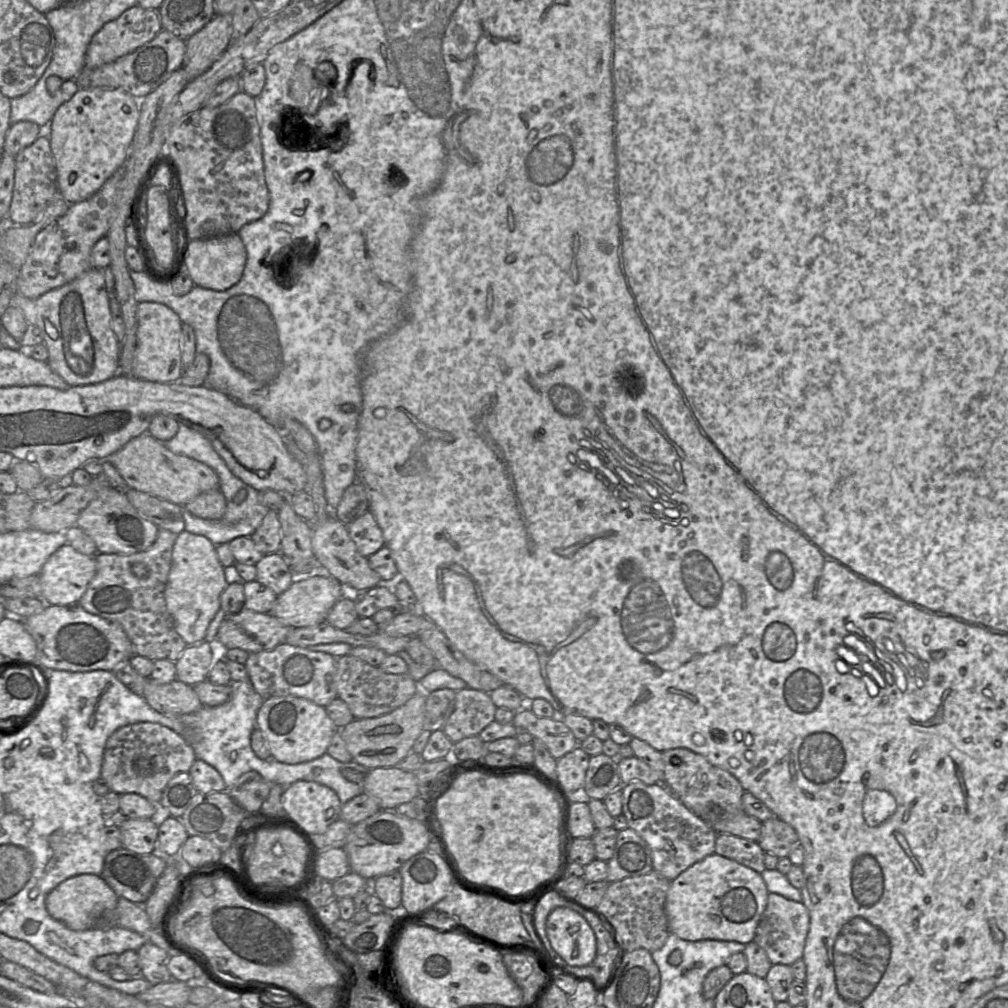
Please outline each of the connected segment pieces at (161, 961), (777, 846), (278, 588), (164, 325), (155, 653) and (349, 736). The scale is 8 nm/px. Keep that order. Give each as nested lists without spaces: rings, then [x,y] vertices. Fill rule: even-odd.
[[[147,942],[137,950],[137,955],[141,967],[141,977],[152,985],[172,980],[172,975],[167,968],[169,956],[165,950]]]
[[[773,815],[762,822],[761,834],[757,842],[764,852],[771,853],[779,859],[788,857],[799,843],[799,837],[790,824]]]
[[[280,553],[265,555],[256,565],[256,581],[271,589],[277,597],[284,593],[296,577]]]
[[[157,302],[137,303],[137,347],[133,365],[133,376],[152,382],[173,383],[179,381],[184,372],[181,356],[180,317],[168,306]]]
[[[159,529],[155,542],[145,551],[134,554],[105,554],[97,553],[96,573],[90,581],[87,590],[81,597],[79,604],[87,612],[119,623],[133,647],[133,655],[139,655],[153,660],[176,661],[188,646],[177,633],[173,619],[169,614],[165,602],[165,588],[172,565],[172,551],[177,534]]]
[[[419,691],[405,704],[390,713],[363,719],[354,719],[339,730],[353,761],[368,769],[394,767],[412,752],[412,746],[424,730],[427,693]]]

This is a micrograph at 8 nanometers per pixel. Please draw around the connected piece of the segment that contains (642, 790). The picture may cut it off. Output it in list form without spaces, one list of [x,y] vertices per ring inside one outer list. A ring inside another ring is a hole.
[[[642,781],[622,784],[622,814],[628,827],[636,831],[648,844],[653,870],[674,880],[694,863],[715,853],[717,833],[693,814],[665,785],[647,785]]]

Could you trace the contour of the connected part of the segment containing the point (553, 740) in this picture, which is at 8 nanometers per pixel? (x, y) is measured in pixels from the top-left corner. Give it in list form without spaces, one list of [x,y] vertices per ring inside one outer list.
[[[524,707],[515,712],[512,724],[517,732],[525,730],[534,738],[541,740],[555,759],[560,759],[579,745],[561,717],[538,717],[529,707]]]

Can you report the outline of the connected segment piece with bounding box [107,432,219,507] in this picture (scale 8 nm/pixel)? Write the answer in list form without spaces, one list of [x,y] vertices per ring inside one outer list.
[[[148,432],[131,439],[120,450],[107,457],[129,488],[184,507],[198,495],[219,488],[216,472],[206,464],[170,451],[165,442]]]

